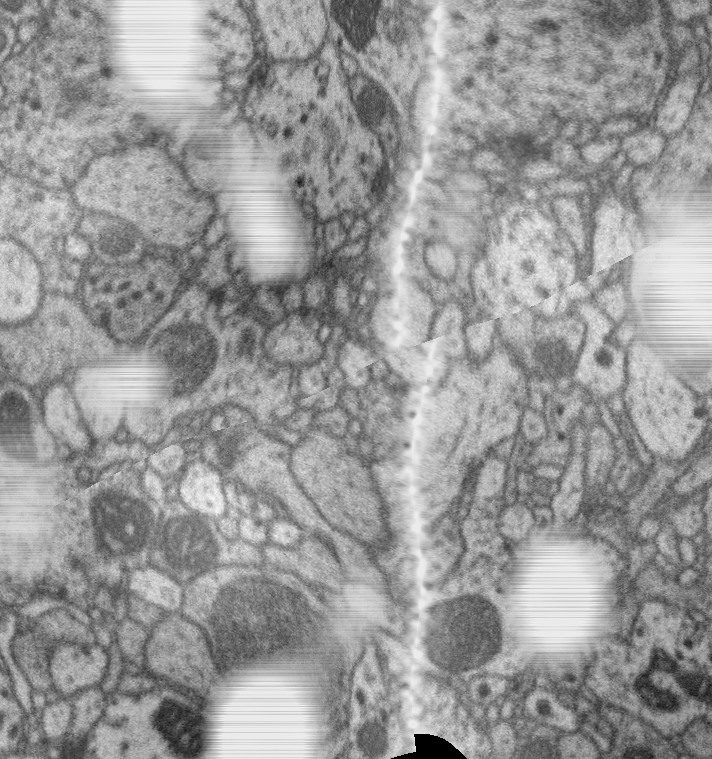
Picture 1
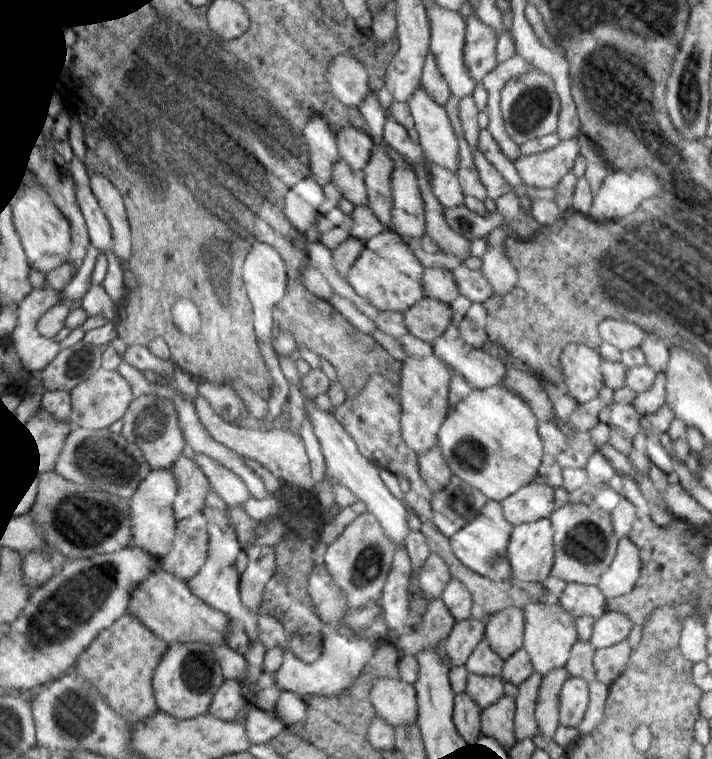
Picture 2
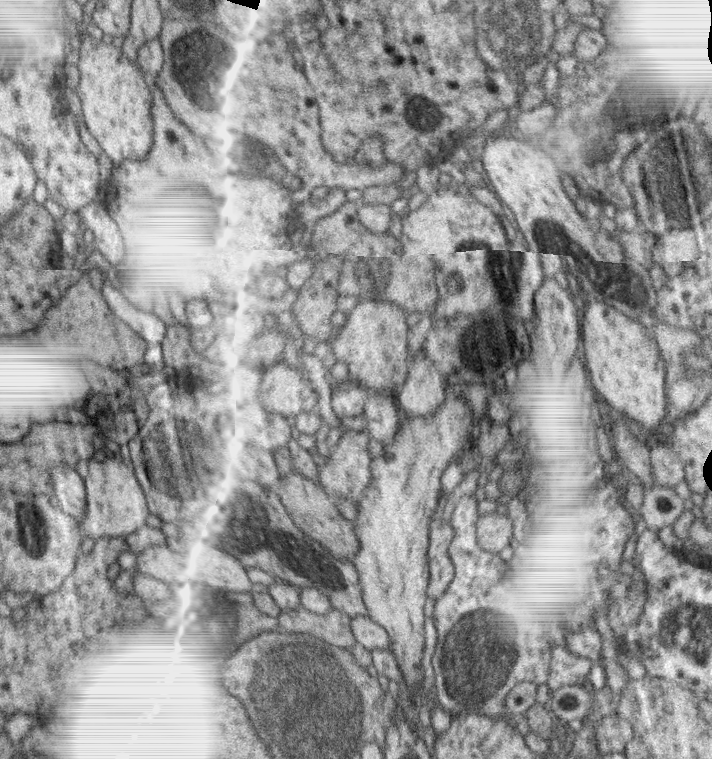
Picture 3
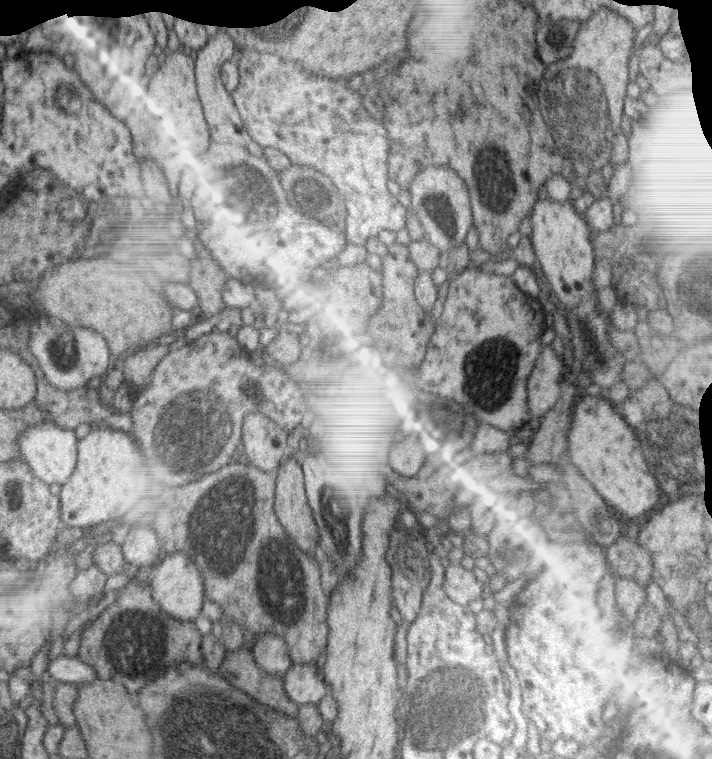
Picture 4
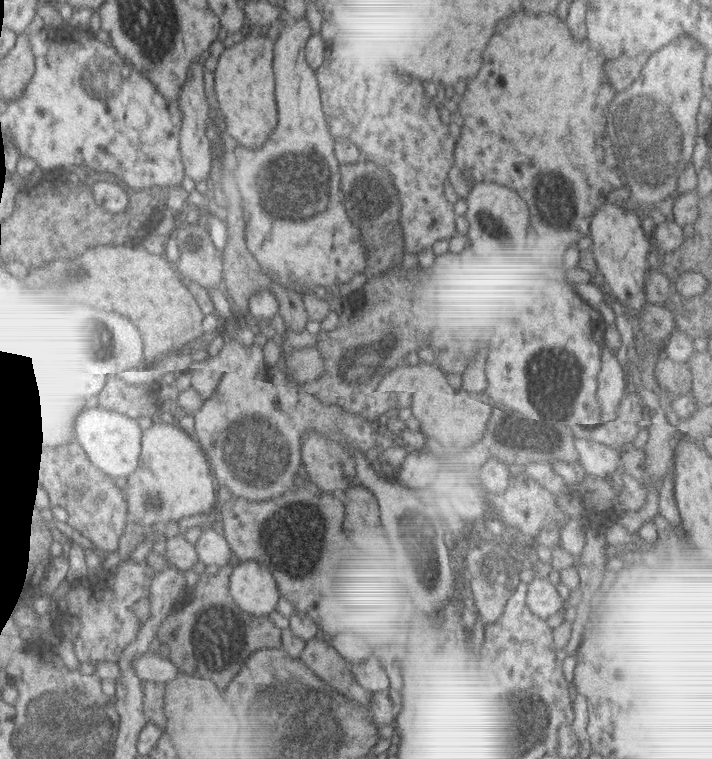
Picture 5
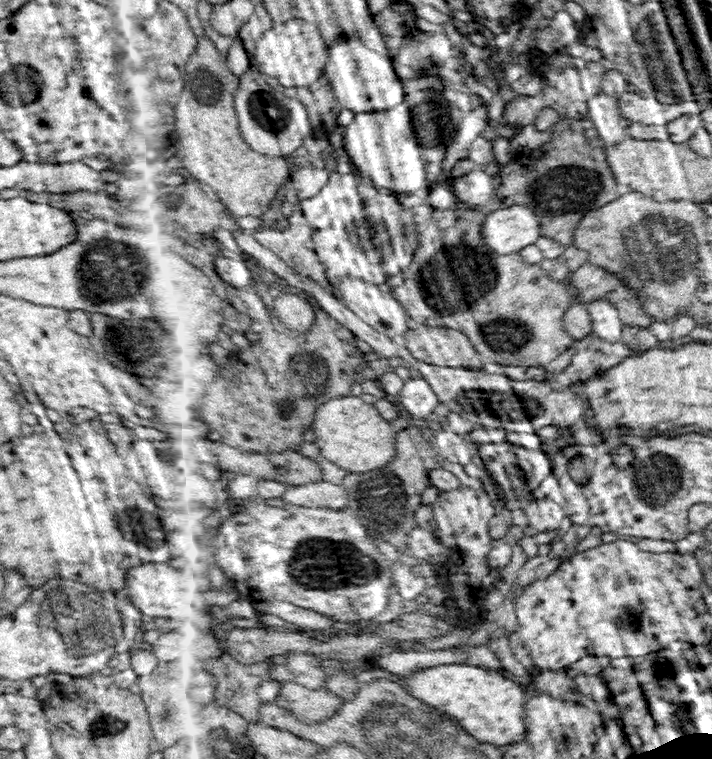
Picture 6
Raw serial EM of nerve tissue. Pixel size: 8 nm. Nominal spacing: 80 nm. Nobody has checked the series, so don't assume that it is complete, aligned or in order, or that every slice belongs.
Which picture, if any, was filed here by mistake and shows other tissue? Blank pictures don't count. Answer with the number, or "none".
2

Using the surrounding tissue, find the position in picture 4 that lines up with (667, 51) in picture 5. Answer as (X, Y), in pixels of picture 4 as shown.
(590, 31)

